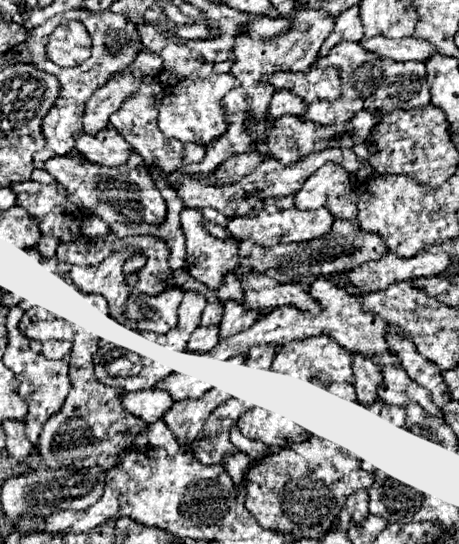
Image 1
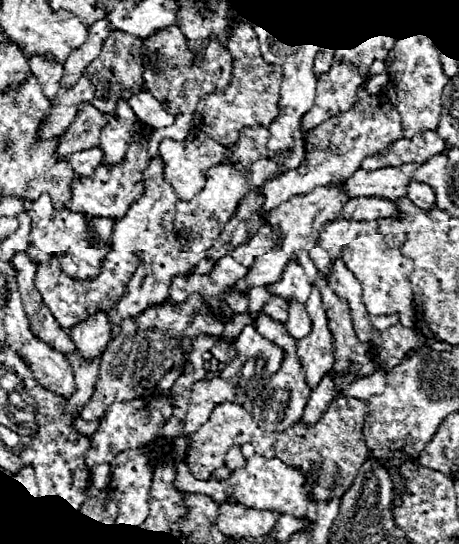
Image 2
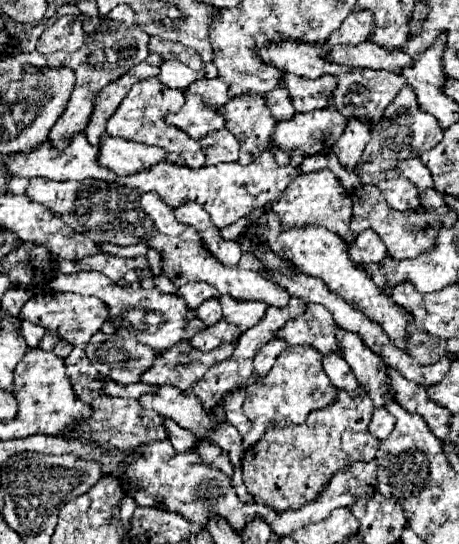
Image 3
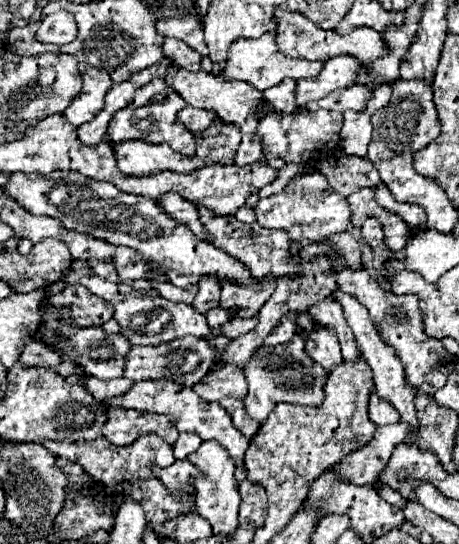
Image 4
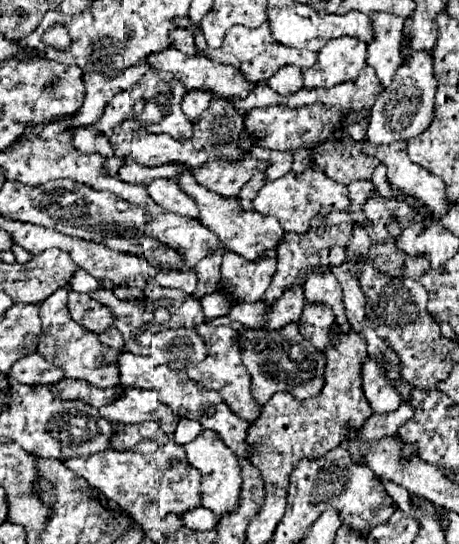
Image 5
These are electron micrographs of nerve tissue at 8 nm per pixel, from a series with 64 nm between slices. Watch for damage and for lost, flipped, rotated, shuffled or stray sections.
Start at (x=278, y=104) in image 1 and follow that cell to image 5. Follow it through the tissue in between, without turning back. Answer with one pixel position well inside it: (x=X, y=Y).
(x=286, y=81)

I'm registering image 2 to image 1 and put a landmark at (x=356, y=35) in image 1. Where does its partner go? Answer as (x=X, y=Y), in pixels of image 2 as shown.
(x=62, y=75)

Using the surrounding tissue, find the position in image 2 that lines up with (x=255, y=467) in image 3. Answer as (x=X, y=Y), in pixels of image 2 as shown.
(x=432, y=326)

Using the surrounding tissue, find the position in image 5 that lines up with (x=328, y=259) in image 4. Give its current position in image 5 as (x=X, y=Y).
(x=328, y=248)

